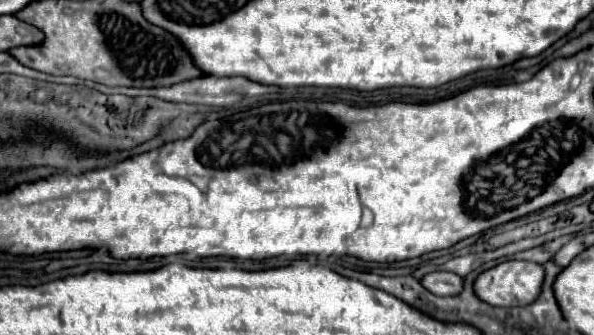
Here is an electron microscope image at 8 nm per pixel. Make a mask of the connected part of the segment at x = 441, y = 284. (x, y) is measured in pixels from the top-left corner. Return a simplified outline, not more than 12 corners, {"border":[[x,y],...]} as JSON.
{"border":[[430,272],[420,284],[440,296],[462,290],[454,272]]}

